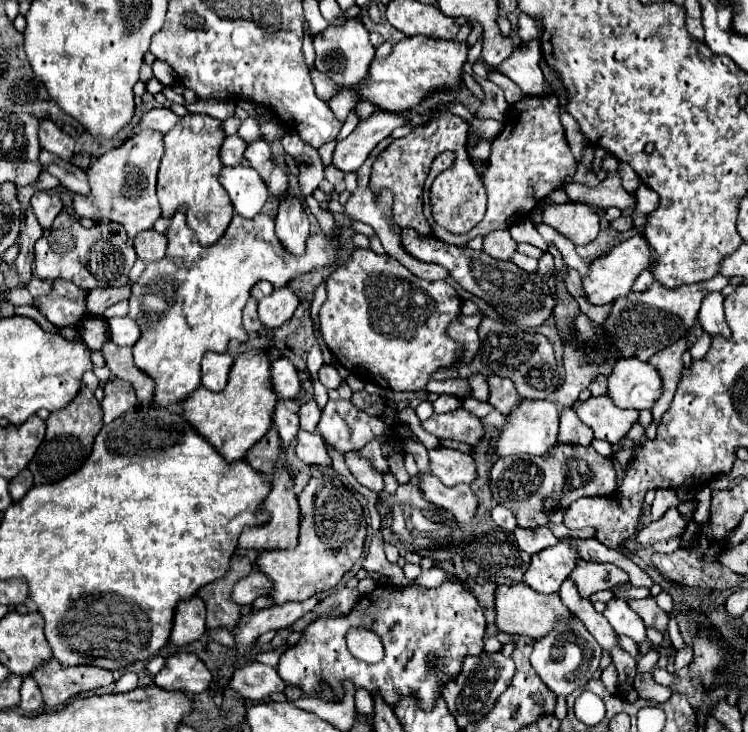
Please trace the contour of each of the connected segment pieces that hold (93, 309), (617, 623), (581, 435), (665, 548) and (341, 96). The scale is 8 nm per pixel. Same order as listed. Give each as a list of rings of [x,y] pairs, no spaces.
[[[130,284],[126,286],[108,286],[108,288],[94,288],[90,290],[90,296],[86,298],[88,300],[88,312],[90,314],[104,314],[104,310],[120,300],[128,300],[130,298]]]
[[[612,598],[604,610],[604,616],[608,618],[610,626],[620,636],[630,636],[636,642],[642,642],[646,638],[646,626],[642,618],[628,606],[626,600]]]
[[[566,408],[560,414],[558,440],[566,442],[566,444],[586,444],[586,446],[590,446],[590,442],[594,440],[594,432],[576,416],[576,412],[572,408]]]
[[[683,534],[678,537],[671,538],[669,540],[660,541],[653,545],[653,549],[655,552],[671,554],[676,551],[680,547],[680,541],[683,537]]]
[[[344,88],[344,90],[340,90],[338,94],[334,94],[332,98],[330,98],[330,108],[336,112],[336,116],[338,116],[338,120],[346,120],[346,114],[352,110],[352,108],[356,108],[356,104],[360,102],[362,98],[360,98],[360,94],[354,90],[354,88]]]

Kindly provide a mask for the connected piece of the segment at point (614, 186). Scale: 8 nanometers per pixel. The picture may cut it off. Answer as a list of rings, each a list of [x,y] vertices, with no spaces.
[[[610,172],[608,178],[604,178],[596,188],[588,188],[584,184],[566,184],[566,194],[572,202],[584,202],[594,204],[598,208],[616,206],[620,210],[634,204],[634,196],[628,194],[622,188],[622,180],[618,178],[618,172]]]

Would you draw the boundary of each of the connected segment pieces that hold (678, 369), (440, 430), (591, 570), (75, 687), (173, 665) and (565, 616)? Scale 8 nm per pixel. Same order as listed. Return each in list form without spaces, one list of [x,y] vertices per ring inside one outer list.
[[[680,340],[678,344],[672,344],[670,348],[664,348],[662,352],[654,354],[650,364],[654,364],[662,376],[662,384],[664,384],[664,394],[662,400],[658,400],[658,404],[654,404],[652,408],[652,418],[654,424],[658,426],[662,420],[662,414],[670,408],[670,402],[676,394],[678,382],[684,374],[684,364],[682,364],[682,354],[686,352],[686,340]]]
[[[464,408],[446,414],[432,414],[428,420],[422,422],[422,428],[434,436],[466,442],[470,446],[476,446],[486,434],[482,420]]]
[[[578,562],[578,568],[570,574],[574,578],[580,596],[588,598],[598,590],[612,590],[620,584],[628,582],[628,574],[620,570],[614,564],[590,564],[590,562]]]
[[[50,660],[50,664],[38,668],[34,680],[38,680],[48,708],[58,708],[78,694],[106,688],[114,682],[110,670],[94,666],[62,666],[58,660]]]
[[[178,650],[166,660],[166,666],[154,678],[156,686],[166,690],[184,690],[200,694],[212,682],[212,672],[206,664],[188,650]]]
[[[512,584],[512,586],[498,586],[496,590],[496,626],[506,634],[528,634],[532,638],[546,636],[558,622],[570,622],[572,614],[564,608],[558,594],[540,594],[534,592],[528,584]]]

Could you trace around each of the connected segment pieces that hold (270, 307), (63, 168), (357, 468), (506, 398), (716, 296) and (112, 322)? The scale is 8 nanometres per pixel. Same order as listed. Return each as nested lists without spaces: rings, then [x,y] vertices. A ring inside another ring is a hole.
[[[288,286],[274,288],[274,292],[270,296],[262,298],[258,302],[258,316],[260,316],[264,326],[278,328],[286,320],[292,318],[292,314],[298,308],[298,304],[300,304],[298,296]]]
[[[42,150],[40,152],[40,160],[46,172],[50,172],[52,176],[56,176],[64,188],[76,192],[76,194],[90,194],[90,186],[88,186],[88,178],[86,172],[82,168],[76,168],[70,162],[62,162],[58,160],[54,154]]]
[[[346,452],[346,466],[350,468],[350,472],[356,476],[356,480],[370,488],[370,490],[376,490],[376,492],[382,492],[384,490],[384,480],[382,480],[382,474],[364,458],[358,456],[358,452]]]
[[[488,376],[486,382],[488,382],[488,386],[490,386],[490,398],[488,398],[488,402],[490,402],[496,410],[500,410],[500,412],[504,412],[504,414],[510,414],[512,408],[514,408],[514,406],[518,404],[518,400],[520,400],[514,382],[512,382],[510,378],[502,378],[502,376]]]
[[[712,292],[710,296],[706,296],[706,300],[702,302],[698,320],[702,324],[702,330],[708,336],[722,336],[726,340],[732,336],[724,320],[724,296],[720,292]]]
[[[110,318],[108,320],[108,328],[110,328],[110,340],[116,342],[118,346],[134,346],[140,338],[140,326],[126,318]]]

